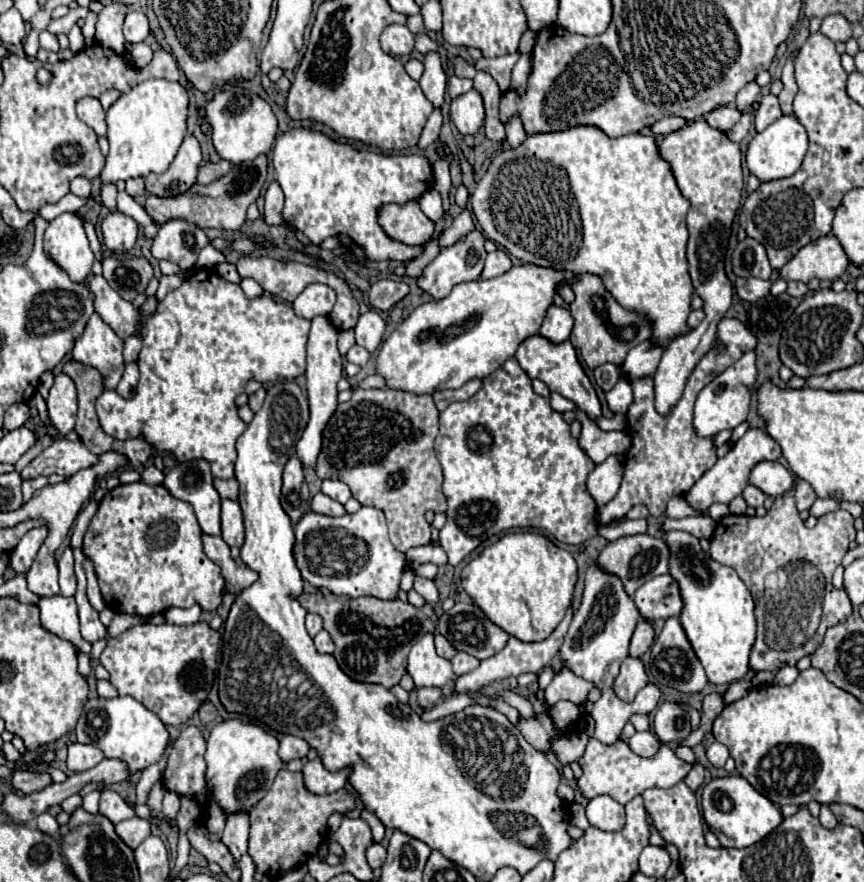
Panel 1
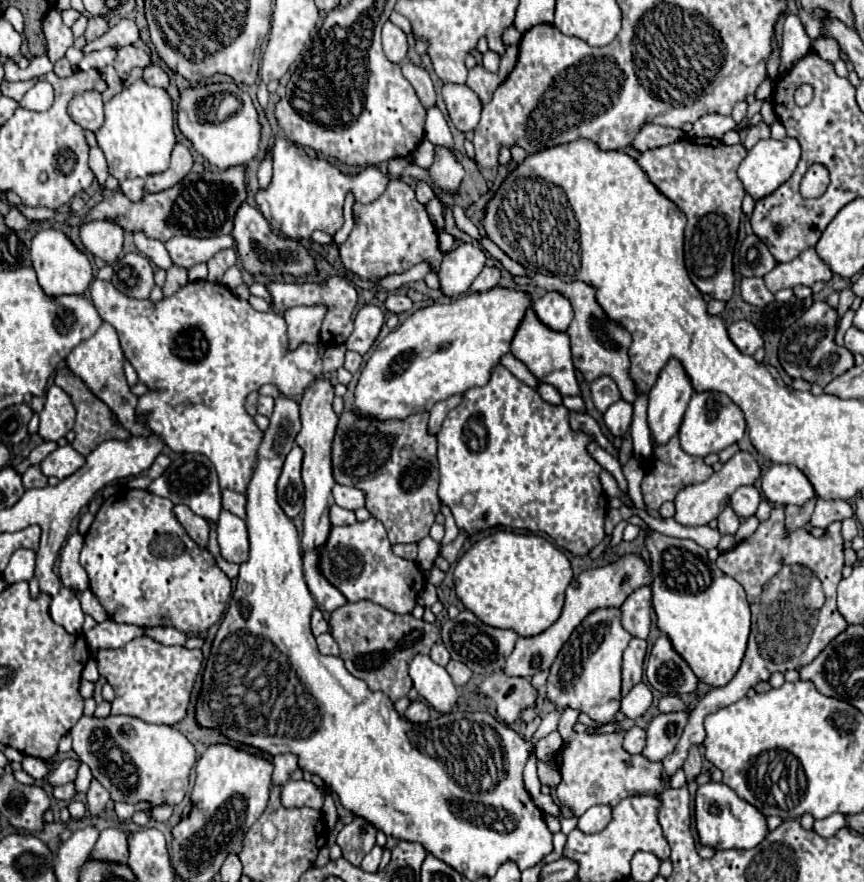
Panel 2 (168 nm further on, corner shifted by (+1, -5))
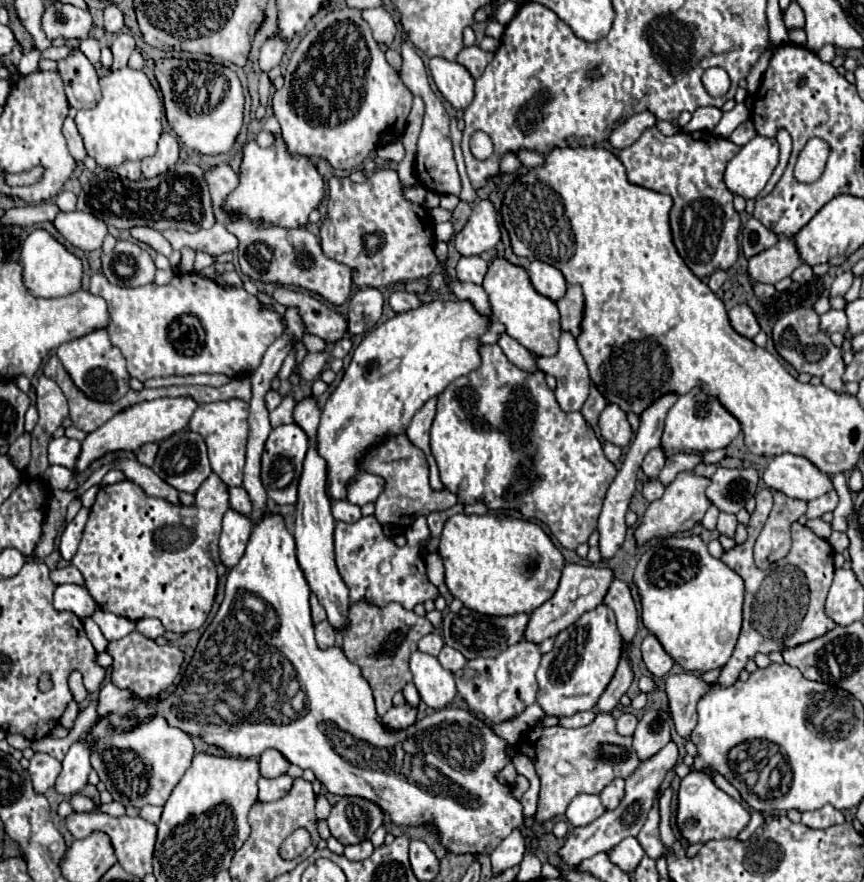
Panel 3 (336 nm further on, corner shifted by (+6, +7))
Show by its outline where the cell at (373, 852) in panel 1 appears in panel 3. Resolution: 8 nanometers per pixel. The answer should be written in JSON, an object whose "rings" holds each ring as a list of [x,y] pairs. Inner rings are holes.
{"rings":[[[363,840],[361,844],[353,844],[353,846],[345,846],[345,856],[349,858],[349,860],[365,860],[365,858],[369,858],[371,854],[373,854],[373,844],[371,844],[371,840]]]}

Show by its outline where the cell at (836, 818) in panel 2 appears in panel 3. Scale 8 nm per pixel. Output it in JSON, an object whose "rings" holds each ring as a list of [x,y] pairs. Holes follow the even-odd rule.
{"rings":[[[831,804],[819,808],[819,810],[813,810],[813,812],[805,812],[801,822],[809,828],[829,828],[829,826],[835,826],[835,824],[843,824],[845,818],[843,818],[843,812],[839,812],[837,808],[833,808]]]}

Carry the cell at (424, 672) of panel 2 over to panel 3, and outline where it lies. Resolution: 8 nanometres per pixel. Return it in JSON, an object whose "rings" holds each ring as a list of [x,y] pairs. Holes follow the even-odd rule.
{"rings":[[[417,650],[409,658],[409,666],[419,696],[429,708],[433,710],[445,708],[455,698],[457,688],[455,688],[453,674],[445,670],[435,656]]]}

